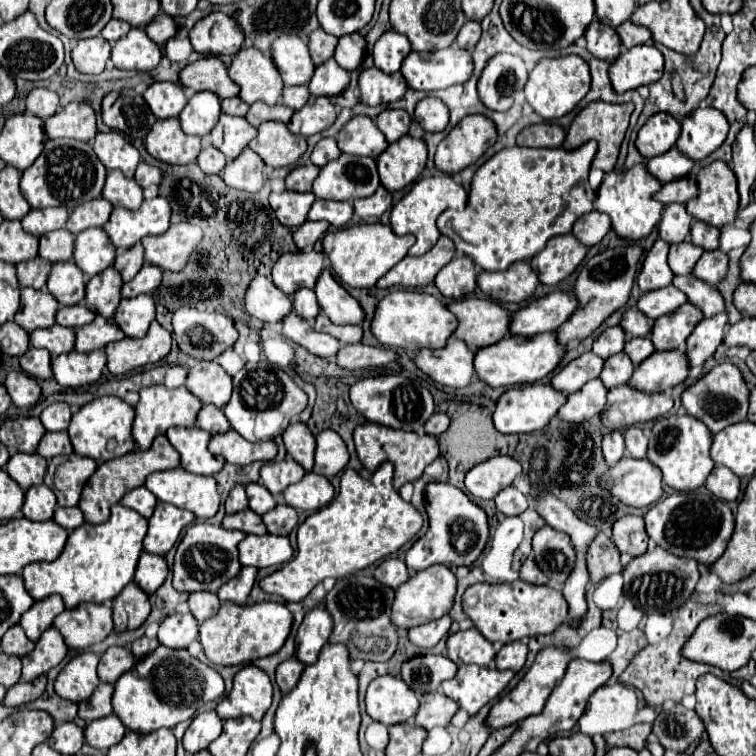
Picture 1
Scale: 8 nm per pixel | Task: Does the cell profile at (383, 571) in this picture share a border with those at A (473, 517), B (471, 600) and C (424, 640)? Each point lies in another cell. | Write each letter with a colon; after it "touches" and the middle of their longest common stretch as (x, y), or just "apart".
A: touches (406, 567)
B: apart
C: apart

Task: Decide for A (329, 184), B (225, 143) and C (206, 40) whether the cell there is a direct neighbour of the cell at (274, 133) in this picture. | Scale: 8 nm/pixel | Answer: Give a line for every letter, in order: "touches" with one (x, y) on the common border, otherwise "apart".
A: apart
B: touches (254, 137)
C: apart

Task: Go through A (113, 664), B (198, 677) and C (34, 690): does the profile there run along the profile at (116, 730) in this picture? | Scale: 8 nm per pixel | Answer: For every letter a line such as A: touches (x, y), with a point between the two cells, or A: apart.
A: apart
B: touches (120, 720)
C: apart

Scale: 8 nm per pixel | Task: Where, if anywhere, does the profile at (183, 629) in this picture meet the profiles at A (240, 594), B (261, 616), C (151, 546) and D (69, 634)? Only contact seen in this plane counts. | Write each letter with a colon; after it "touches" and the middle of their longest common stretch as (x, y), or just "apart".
A: apart
B: touches (198, 630)
C: apart
D: apart

